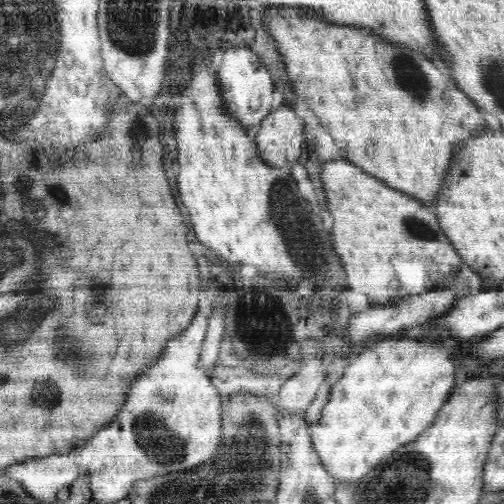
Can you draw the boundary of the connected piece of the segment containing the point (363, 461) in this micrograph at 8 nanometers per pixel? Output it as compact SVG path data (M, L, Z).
M404 333L397 336L379 338L376 342L366 346L366 348L358 350L347 361L348 367L343 376L332 385L330 400L328 400L327 406L324 406L324 409L322 409L320 418L316 422L309 423L309 435L311 436L312 446L318 453L328 475L334 478L334 480L338 480L338 482L354 484L360 478L364 478L370 470L373 470L378 463L390 456L392 452L403 447L404 444L414 442L420 436L420 433L424 432L434 422L438 411L443 408L448 396L450 396L450 390L452 390L454 378L456 378L456 362L452 362L452 358L454 358L454 352L450 352L450 348L446 348L444 344L412 340L412 338L405 336Z

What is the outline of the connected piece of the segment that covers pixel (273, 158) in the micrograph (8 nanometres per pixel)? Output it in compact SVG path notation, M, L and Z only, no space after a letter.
M282 104L270 112L253 133L260 160L289 171L288 167L297 163L306 139L304 124L290 104Z

